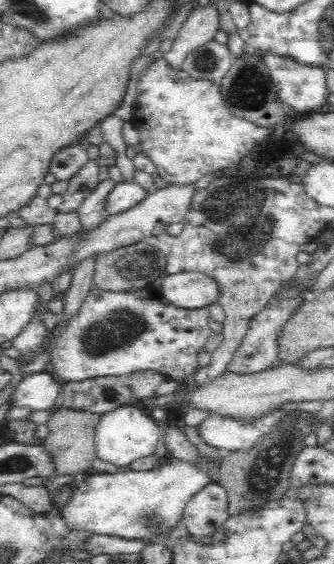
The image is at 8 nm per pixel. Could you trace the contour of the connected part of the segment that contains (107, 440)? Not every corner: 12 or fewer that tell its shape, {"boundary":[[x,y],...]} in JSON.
{"boundary":[[136,403],[101,415],[96,457],[130,465],[155,453],[157,421]]}

